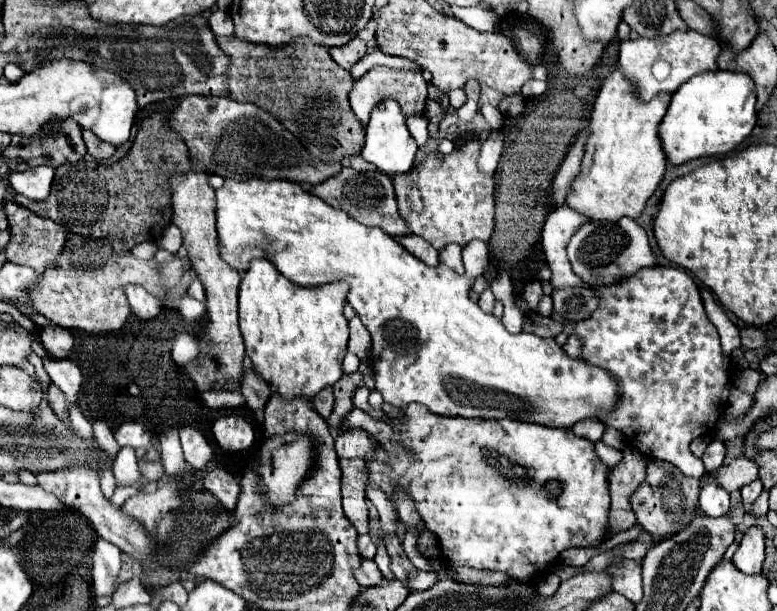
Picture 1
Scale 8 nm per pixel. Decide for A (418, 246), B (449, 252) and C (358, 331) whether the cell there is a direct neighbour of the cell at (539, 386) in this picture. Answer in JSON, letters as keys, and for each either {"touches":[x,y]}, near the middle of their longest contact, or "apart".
{"A":{"touches":[415,255]},"B":{"touches":[452,269]},"C":{"touches":[368,333]}}

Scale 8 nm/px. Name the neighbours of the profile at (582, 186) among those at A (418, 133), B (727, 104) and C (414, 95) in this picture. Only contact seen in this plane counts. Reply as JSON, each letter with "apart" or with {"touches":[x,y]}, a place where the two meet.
{"A":"apart","B":{"touches":[657,131]},"C":"apart"}

